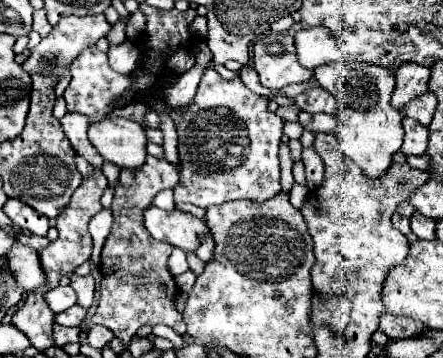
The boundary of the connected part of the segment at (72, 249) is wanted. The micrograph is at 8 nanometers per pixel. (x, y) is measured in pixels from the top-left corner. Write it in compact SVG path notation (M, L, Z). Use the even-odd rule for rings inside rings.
M93 171L89 177L85 177L81 181L81 185L77 187L77 191L73 193L69 205L65 207L65 211L57 217L57 229L59 229L59 239L49 243L45 249L39 251L41 255L41 263L43 263L43 269L47 273L47 279L49 279L49 285L55 287L59 283L59 271L63 273L71 273L77 265L83 265L85 261L89 261L91 257L91 249L93 249L93 239L89 235L89 221L95 213L99 213L103 207L101 207L101 195L107 187L107 179L101 171Z

